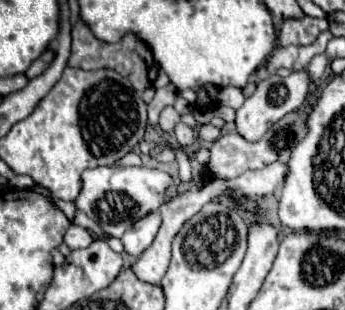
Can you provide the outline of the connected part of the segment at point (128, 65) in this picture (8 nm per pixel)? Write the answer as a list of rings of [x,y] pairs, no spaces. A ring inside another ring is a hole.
[[[79,20],[73,28],[73,50],[71,50],[71,58],[69,58],[69,66],[73,68],[81,68],[81,70],[97,70],[97,68],[111,68],[115,72],[119,72],[121,76],[129,78],[133,88],[143,94],[145,88],[149,88],[159,72],[157,62],[153,60],[151,50],[133,34],[127,34],[121,38],[121,42],[117,44],[105,44],[101,40],[97,40],[93,36],[93,32],[85,26],[83,20]]]

